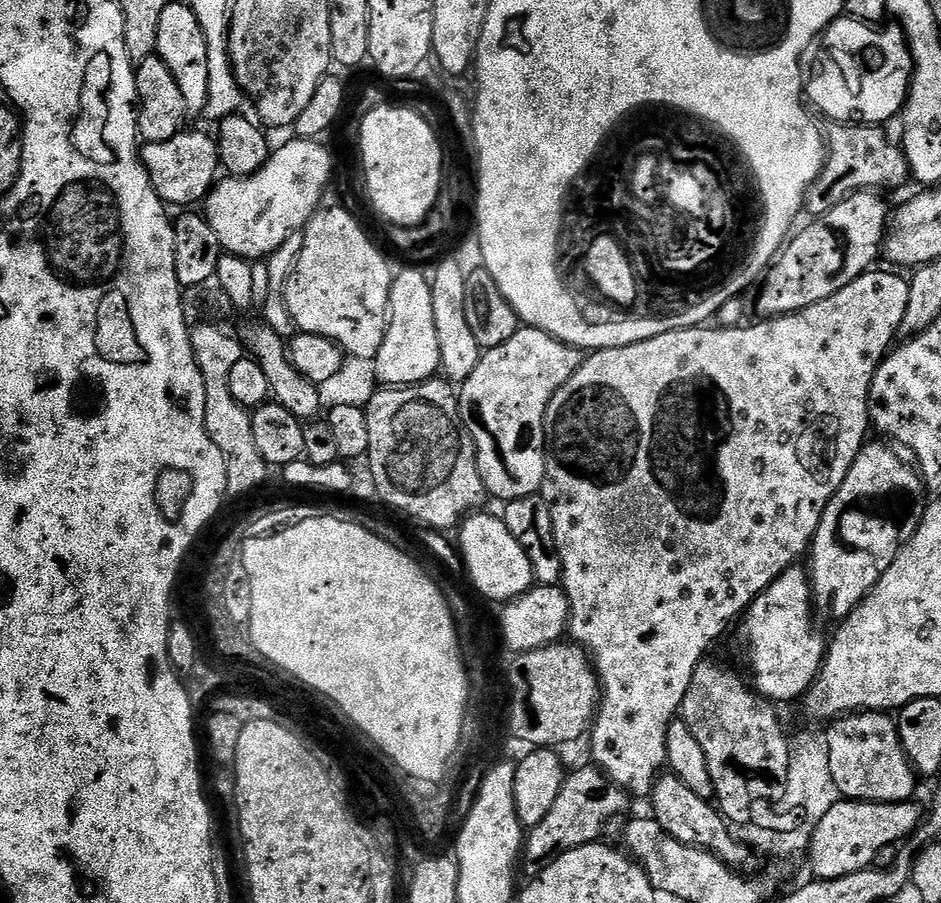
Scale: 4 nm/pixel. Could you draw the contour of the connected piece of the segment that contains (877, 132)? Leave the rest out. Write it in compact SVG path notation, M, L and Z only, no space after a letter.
M836 122L831 127L826 132L824 169L808 187L806 212L809 212L809 217L815 218L834 210L838 202L850 198L855 192L900 188L904 183L909 183L910 169L904 149L899 143L892 144L883 127L869 126L863 122Z

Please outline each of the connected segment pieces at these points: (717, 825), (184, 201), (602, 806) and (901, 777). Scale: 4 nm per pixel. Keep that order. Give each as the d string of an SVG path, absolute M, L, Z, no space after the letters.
M671 774L661 775L650 797L650 803L651 815L662 826L662 830L670 834L670 838L678 838L678 842L691 848L706 850L737 870L743 869L743 864L754 856L751 848L736 840L729 821L725 820L709 801L694 794L694 790L690 790L690 786L686 786L686 782L682 782L678 777Z
M182 130L170 138L170 142L144 144L140 149L140 161L144 163L154 190L165 205L176 207L176 210L199 205L211 192L212 185L217 183L216 171L219 173L222 168L219 143L204 132L188 131Z
M591 766L586 769L569 771L564 778L562 794L558 794L550 814L538 822L527 833L522 853L522 872L525 877L537 876L546 866L550 866L564 852L578 846L597 843L604 827L619 816L627 817L630 797L623 788L617 786L600 768Z
M854 712L841 716L827 725L826 735L831 773L843 799L897 804L915 797L918 773L904 752L900 729L891 715Z

